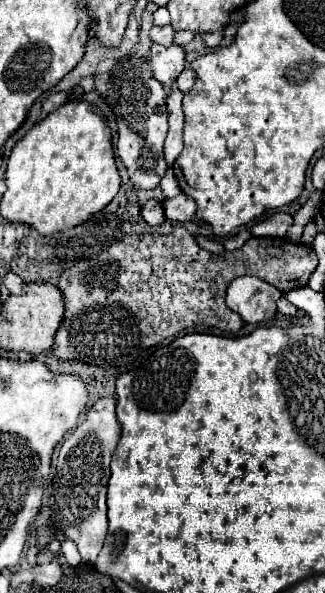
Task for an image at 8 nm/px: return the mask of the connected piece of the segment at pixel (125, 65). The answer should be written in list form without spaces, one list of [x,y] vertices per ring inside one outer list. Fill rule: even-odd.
[[[131,56],[115,64],[111,72],[95,76],[95,90],[107,100],[117,116],[119,142],[117,154],[125,164],[131,182],[137,188],[153,190],[159,186],[169,164],[163,156],[163,142],[167,136],[167,92],[151,76],[149,64],[143,58]]]

